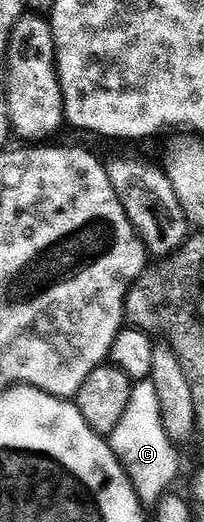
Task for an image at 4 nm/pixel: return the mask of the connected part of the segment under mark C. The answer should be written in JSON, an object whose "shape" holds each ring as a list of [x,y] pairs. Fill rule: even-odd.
{"shape":[[[150,379],[138,381],[134,385],[123,417],[110,433],[109,441],[137,495],[143,500],[148,500],[149,497],[152,500],[159,498],[172,487],[171,480],[176,478],[181,460],[176,450],[178,447],[163,426],[158,395]]]}

